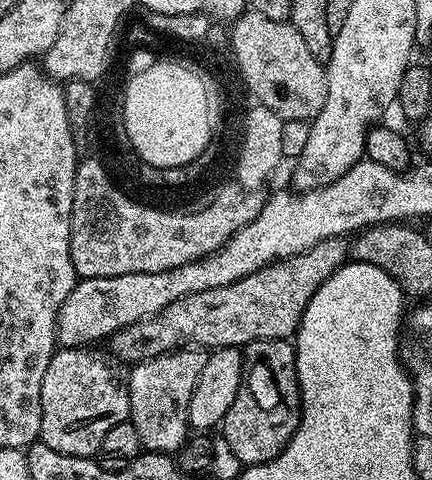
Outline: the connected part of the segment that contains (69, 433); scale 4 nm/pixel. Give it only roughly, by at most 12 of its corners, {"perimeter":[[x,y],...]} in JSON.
{"perimeter":[[57,348],[39,440],[92,457],[129,420],[125,378],[96,349]]}

